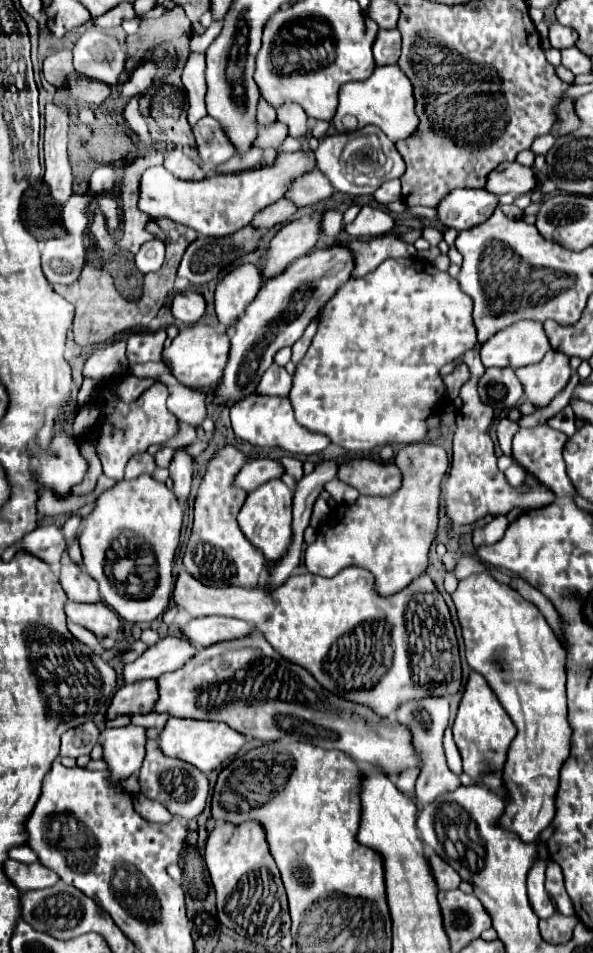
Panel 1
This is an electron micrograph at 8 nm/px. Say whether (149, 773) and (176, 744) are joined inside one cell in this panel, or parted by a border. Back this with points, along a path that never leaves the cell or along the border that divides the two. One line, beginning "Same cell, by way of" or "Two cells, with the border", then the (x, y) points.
Two cells, with the border (158, 741), (158, 746), (164, 756), (187, 762), (209, 776)

